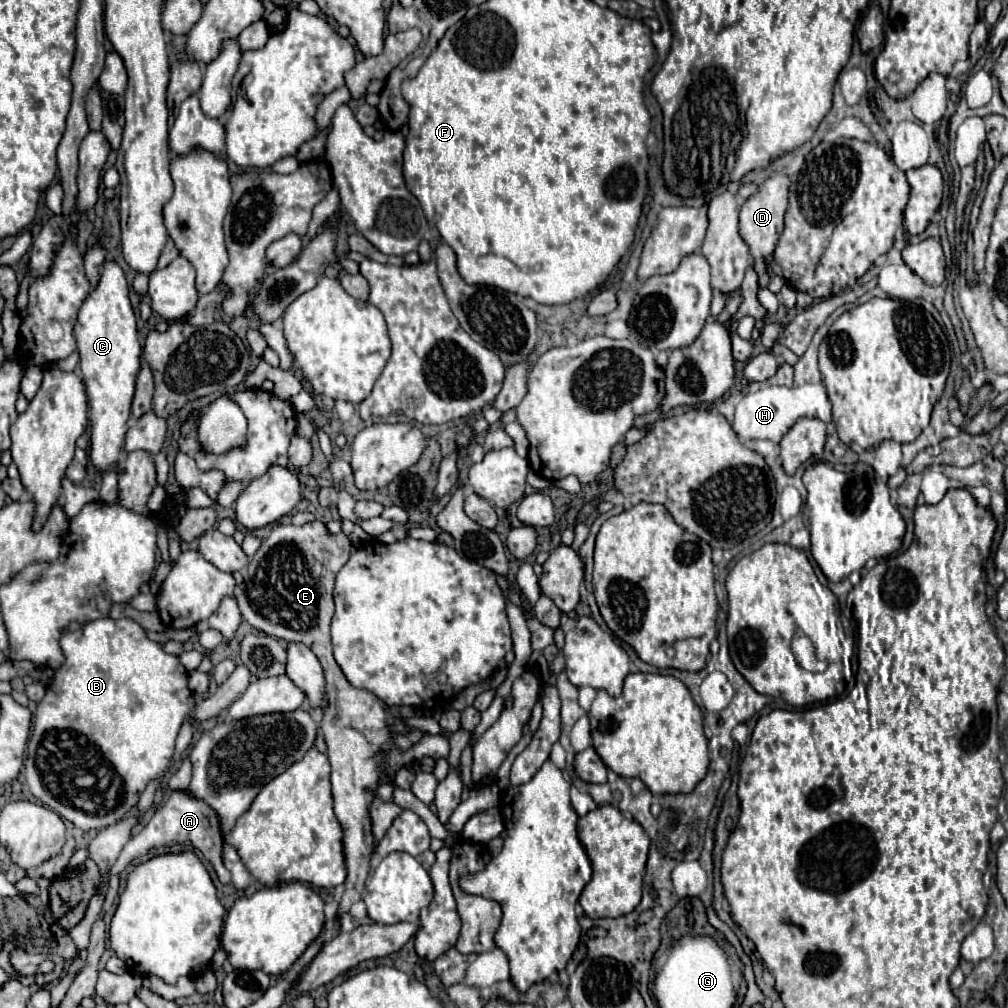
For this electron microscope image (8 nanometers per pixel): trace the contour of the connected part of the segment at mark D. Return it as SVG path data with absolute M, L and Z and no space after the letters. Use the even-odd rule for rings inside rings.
M773 175L759 187L757 195L749 197L743 203L739 213L739 233L753 257L753 269L759 275L761 289L769 287L769 279L771 279L769 269L773 267L773 251L779 243L779 235L783 229L783 215L787 209L787 191L789 191L789 179L785 175Z

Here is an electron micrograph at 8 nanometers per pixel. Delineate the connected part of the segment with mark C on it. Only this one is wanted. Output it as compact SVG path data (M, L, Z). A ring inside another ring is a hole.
M105 263L99 287L83 301L73 337L79 349L79 369L91 403L91 463L99 469L111 469L123 455L123 437L127 433L135 377L141 367L141 345L137 339L135 315L129 301L129 287L123 269L117 263Z

